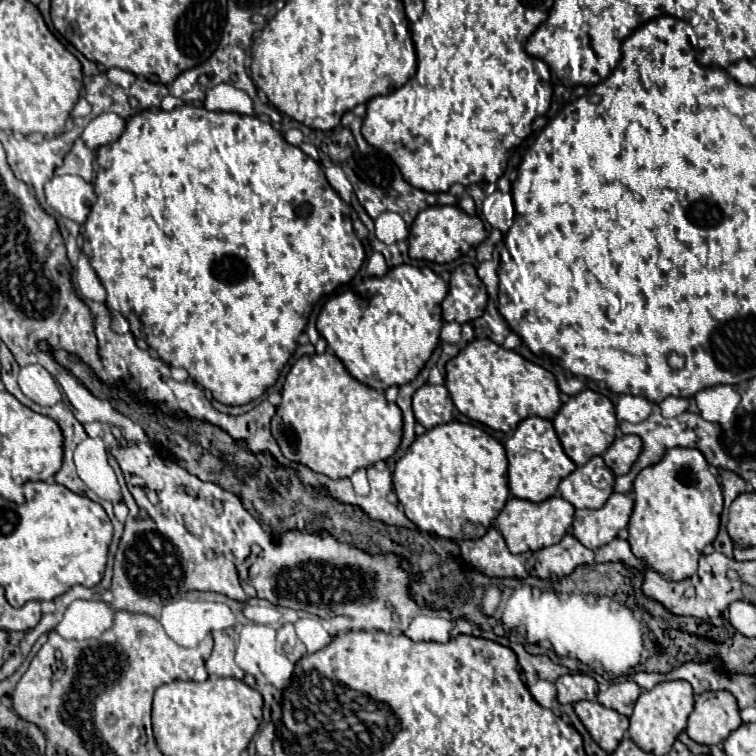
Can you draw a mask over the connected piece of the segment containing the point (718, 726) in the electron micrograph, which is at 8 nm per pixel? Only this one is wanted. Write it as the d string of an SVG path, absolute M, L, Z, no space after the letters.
M705 692L701 696L695 698L695 708L689 714L689 722L687 722L687 736L699 744L719 744L723 742L735 728L741 726L741 718L739 718L739 708L735 698L729 692Z

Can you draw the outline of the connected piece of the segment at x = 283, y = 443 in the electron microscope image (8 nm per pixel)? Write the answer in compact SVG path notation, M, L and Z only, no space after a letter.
M333 352L301 356L289 370L281 396L283 402L277 406L271 426L271 434L277 440L281 452L289 460L301 462L315 472L327 474L329 478L349 478L359 468L369 468L379 460L387 460L395 454L401 442L403 418L399 406L395 402L387 402L383 392L377 392L375 388L369 388L349 376Z

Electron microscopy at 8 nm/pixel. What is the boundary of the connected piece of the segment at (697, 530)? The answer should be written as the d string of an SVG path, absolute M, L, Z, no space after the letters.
M669 448L665 456L647 468L643 468L635 482L635 508L629 520L629 544L635 556L643 558L647 566L657 572L671 572L673 580L685 580L697 572L697 560L707 544L711 544L719 530L719 516L723 510L721 486L711 472L707 460L697 448Z

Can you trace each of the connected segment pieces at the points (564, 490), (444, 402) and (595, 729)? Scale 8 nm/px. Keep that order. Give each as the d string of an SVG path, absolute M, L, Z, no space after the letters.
M593 456L587 464L577 466L567 478L561 480L559 494L575 508L601 508L605 500L611 496L613 488L601 490L591 484L591 474L599 466L605 466L601 456Z
M423 384L413 396L413 414L427 430L453 418L453 402L443 384Z
M581 700L573 704L575 714L579 716L579 720L583 722L583 726L587 728L587 732L593 736L593 740L605 750L605 752L613 752L617 748L617 744L621 742L623 734L629 728L629 720L621 714L617 714L615 710L609 710L605 706L601 706L599 702L589 702L589 700Z

